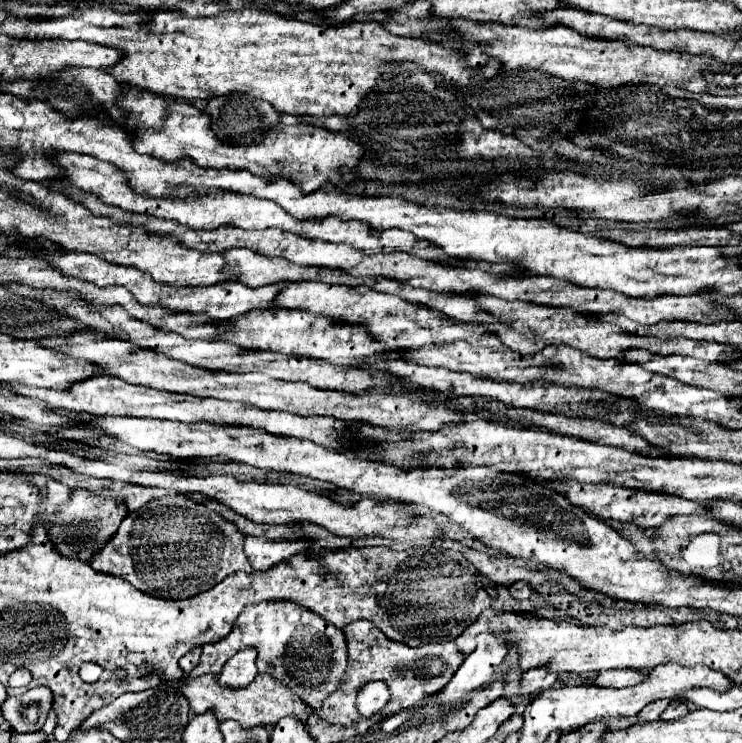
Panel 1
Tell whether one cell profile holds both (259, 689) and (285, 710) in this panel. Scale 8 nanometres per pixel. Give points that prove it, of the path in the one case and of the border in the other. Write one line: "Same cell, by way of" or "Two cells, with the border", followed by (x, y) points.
Same cell, by way of (265, 703)

